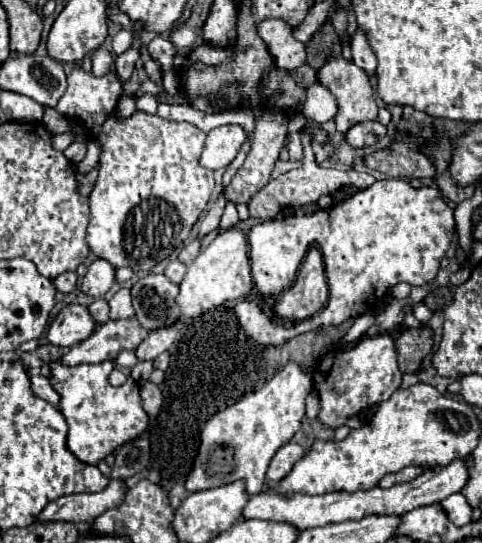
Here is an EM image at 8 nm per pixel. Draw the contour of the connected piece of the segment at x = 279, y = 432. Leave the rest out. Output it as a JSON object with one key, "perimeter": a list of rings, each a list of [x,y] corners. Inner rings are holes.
{"perimeter":[[[288,362],[264,388],[214,414],[202,430],[198,456],[194,460],[190,478],[186,480],[186,488],[190,492],[198,492],[244,478],[248,494],[260,494],[266,484],[266,468],[272,456],[300,430],[302,418],[306,414],[304,398],[312,386],[312,372],[296,362]]]}

